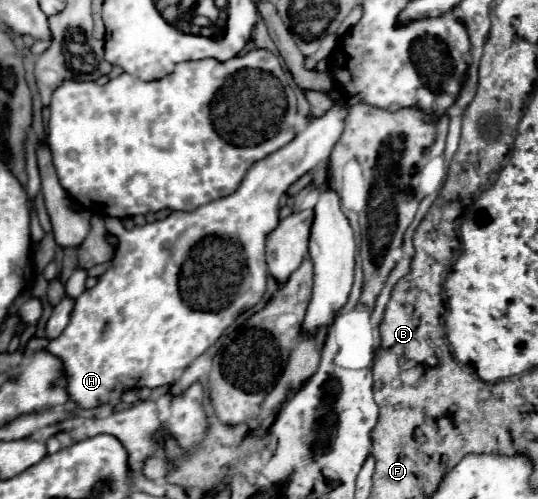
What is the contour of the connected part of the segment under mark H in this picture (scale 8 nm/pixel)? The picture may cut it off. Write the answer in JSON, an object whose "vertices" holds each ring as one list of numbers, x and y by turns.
{"vertices":[[344,102,344,104,334,106,332,110,328,110,324,116,312,118,308,122,306,130,302,130,290,144,286,144,278,152,274,152,274,154,258,160,246,172,240,188,234,194,230,194,230,196,224,196,224,198,218,198,214,202,208,202,208,204,204,204,204,206,200,206,200,208,196,208,192,212,172,212,164,220,156,220,156,222,146,224,146,226,134,226,132,230,126,230,118,218,106,218,106,230,118,238,118,246,116,246,116,254,112,258,112,266,98,278,98,284,94,288,86,290,82,296,76,298,76,306,74,306,70,324,66,326,66,330,56,340,50,340,50,344,48,344,48,350,52,354,56,354,58,358,62,358,62,362,64,362,64,370,68,374,68,392,70,392,70,398,78,406,82,406,82,408,94,408,98,404,118,404,120,396,122,396,122,392,126,388,128,390,136,390,136,388,158,388,158,386,164,386,164,384,174,384,178,380,178,376,184,372,184,368,188,368,200,354,204,354,242,312,250,310,254,304,260,302,260,298,266,292,266,278,268,278,268,274,266,274,266,260,264,260,266,236,280,222,280,218,278,218,280,196,288,190,288,186,292,182,296,182,306,172,320,168,328,160,334,144,338,142,338,138,340,138,340,134,344,130,346,112,348,112,348,104]]}

